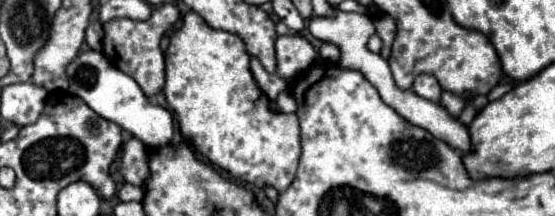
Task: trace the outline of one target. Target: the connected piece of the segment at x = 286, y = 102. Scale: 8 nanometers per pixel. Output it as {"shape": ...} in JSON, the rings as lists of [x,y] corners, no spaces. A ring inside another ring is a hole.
{"shape":[[[284,90],[284,92],[280,92],[280,94],[278,94],[276,104],[280,106],[280,110],[282,110],[282,112],[294,112],[294,110],[296,110],[296,102],[294,102],[294,98],[290,96],[290,92],[288,92],[288,90]]]}

